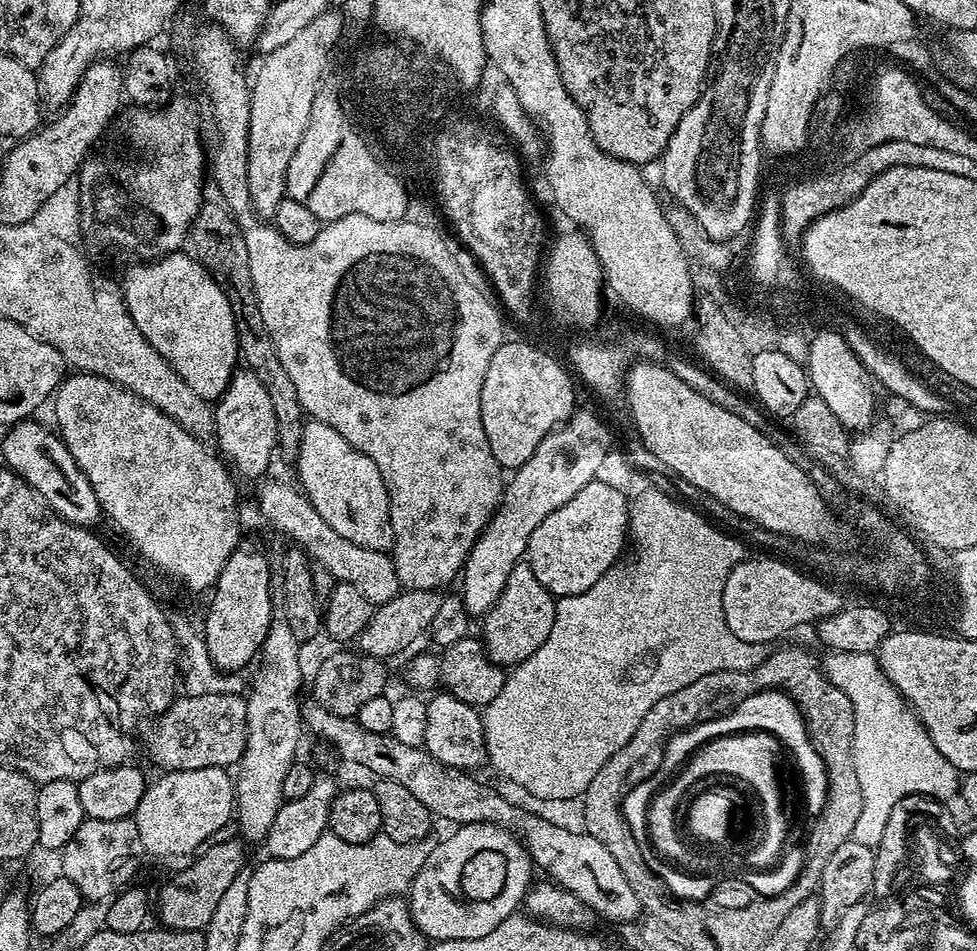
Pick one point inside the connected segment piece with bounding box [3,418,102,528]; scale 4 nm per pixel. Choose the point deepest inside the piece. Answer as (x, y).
(39, 456)

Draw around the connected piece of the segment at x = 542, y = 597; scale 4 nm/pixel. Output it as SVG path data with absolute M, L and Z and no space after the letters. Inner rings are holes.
M527 562L516 564L506 582L506 590L502 590L498 602L482 618L482 643L489 658L501 666L515 666L530 658L550 638L550 630L554 630L556 601L557 597L550 595L546 586L534 578L534 570L530 570Z

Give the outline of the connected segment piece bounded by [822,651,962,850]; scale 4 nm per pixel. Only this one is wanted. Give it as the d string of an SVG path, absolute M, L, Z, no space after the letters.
M833 652L823 657L822 667L838 690L850 698L854 706L854 770L858 770L858 782L862 785L862 814L858 818L858 826L854 826L852 839L862 842L862 846L870 846L873 850L882 842L882 830L886 830L886 822L890 818L890 810L906 796L927 796L941 802L948 802L960 790L961 773L934 746L924 723L916 717L908 707L903 696L886 678L880 668L880 661L870 652Z

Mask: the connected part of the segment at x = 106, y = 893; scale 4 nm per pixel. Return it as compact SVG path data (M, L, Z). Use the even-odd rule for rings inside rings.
M132 818L127 820L89 820L78 826L74 838L59 853L59 871L74 886L78 886L85 901L111 901L129 883L128 880L140 868L140 859L146 853Z

